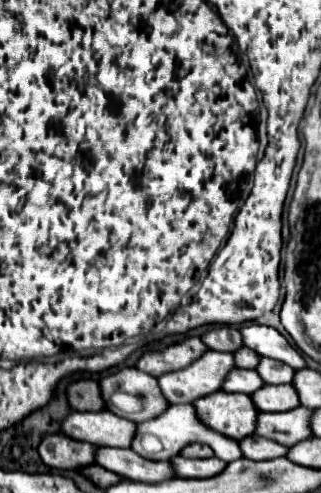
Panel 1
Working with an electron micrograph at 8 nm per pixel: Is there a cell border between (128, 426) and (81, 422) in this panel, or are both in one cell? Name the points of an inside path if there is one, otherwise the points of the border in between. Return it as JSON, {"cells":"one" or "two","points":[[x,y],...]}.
{"cells":"one","points":[[104,428]]}

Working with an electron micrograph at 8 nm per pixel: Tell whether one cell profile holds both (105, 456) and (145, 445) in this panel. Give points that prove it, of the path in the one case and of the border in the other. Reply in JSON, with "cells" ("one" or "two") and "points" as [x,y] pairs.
{"cells":"two","points":[[131,448],[136,453],[138,453],[139,456],[145,457],[146,459],[151,459],[152,461],[171,460]]}

